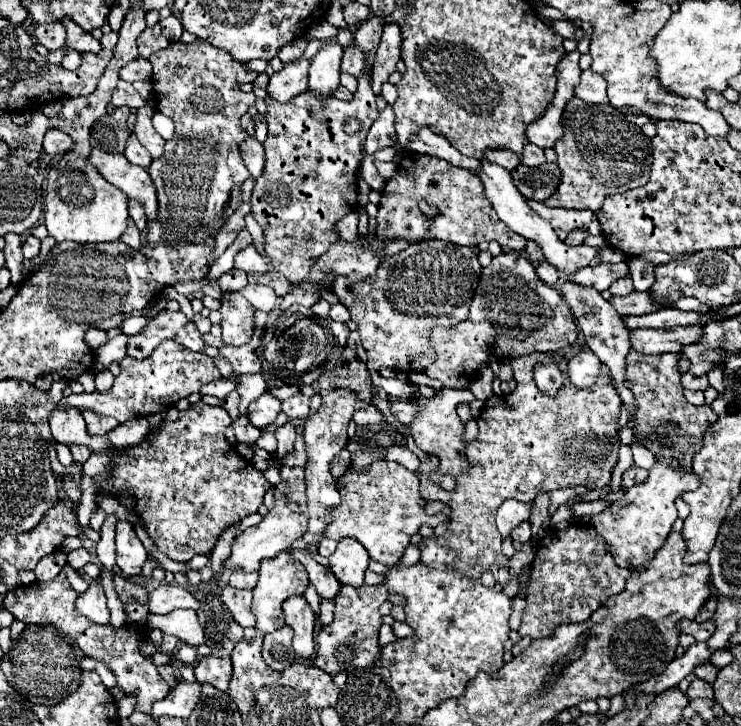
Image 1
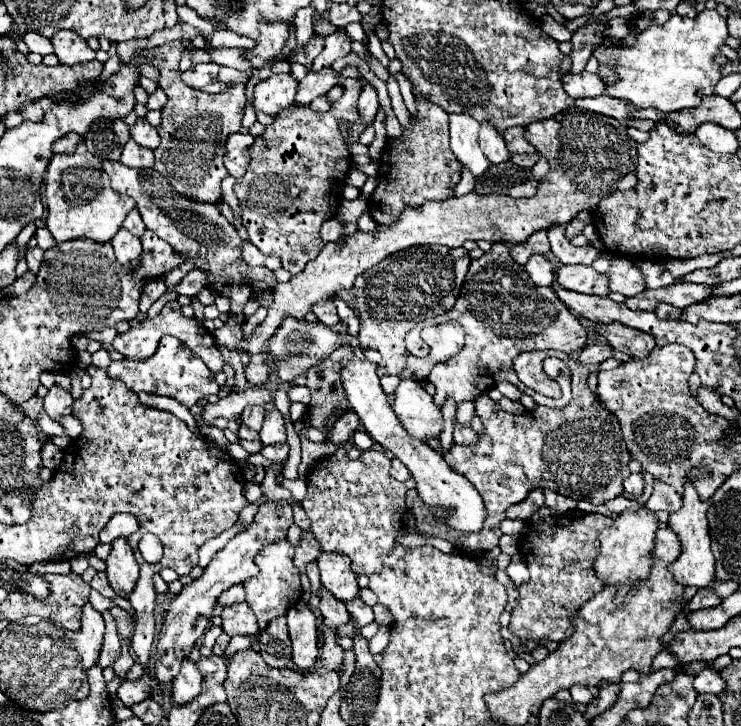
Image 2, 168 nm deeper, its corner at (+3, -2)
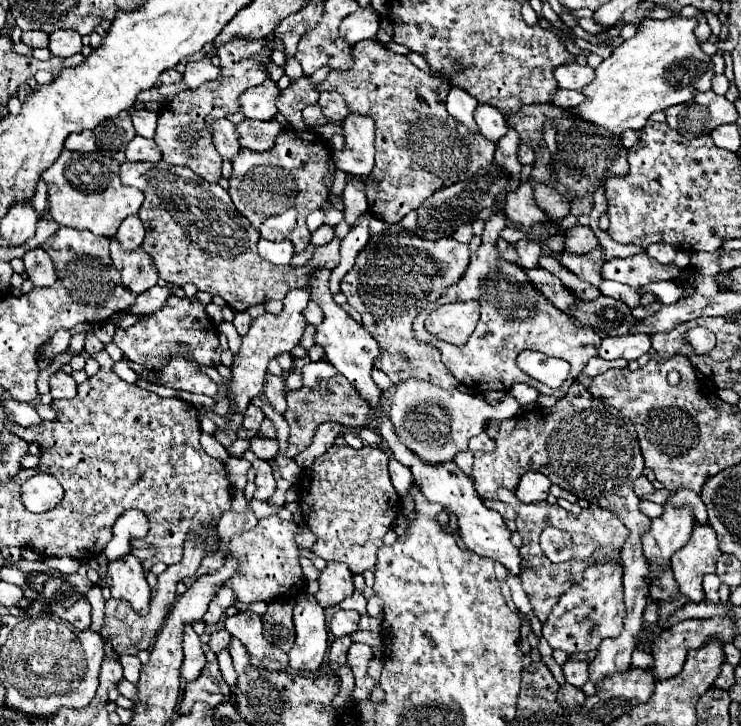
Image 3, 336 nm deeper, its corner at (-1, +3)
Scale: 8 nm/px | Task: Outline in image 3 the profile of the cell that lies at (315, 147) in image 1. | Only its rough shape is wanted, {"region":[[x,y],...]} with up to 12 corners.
{"region":[[282,129],[232,161],[232,203],[262,239],[310,245],[328,143]]}

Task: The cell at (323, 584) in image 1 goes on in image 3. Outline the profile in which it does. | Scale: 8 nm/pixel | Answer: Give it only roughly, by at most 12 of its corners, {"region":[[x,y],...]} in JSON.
{"region":[[338,609],[330,621],[334,637],[358,631],[360,613]]}

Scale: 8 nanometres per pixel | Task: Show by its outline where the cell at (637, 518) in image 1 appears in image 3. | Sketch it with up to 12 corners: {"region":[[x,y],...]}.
{"region":[[604,557],[542,625],[550,647],[594,651],[626,615],[622,559]]}

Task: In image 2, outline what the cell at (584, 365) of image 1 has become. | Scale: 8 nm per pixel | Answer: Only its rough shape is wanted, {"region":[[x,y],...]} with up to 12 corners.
{"region":[[610,344],[582,348],[578,362],[586,366],[612,358]]}

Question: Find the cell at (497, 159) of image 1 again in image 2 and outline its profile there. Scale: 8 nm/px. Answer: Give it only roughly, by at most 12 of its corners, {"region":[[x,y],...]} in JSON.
{"region":[[480,124],[478,144],[492,164],[508,162],[510,152],[492,124]]}

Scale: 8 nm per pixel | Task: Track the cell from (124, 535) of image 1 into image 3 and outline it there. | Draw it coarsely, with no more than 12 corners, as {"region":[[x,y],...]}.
{"region":[[124,555],[108,565],[112,597],[146,615],[150,587],[140,559]]}

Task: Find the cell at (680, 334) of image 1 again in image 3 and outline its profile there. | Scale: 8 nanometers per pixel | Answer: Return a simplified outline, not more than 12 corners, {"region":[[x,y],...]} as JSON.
{"region":[[600,295],[570,311],[606,335],[628,335],[638,323],[628,305]]}

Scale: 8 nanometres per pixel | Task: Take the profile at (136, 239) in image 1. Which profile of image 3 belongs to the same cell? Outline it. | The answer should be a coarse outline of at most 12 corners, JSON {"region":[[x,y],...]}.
{"region":[[116,237],[110,255],[122,283],[144,293],[158,281],[144,249],[124,251]]}

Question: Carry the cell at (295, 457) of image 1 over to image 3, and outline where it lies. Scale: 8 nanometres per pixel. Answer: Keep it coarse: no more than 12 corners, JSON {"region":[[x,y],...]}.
{"region":[[252,437],[256,457],[272,461],[278,453],[276,439]]}

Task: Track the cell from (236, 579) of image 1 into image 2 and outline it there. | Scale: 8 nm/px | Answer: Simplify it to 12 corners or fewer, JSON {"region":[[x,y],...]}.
{"region":[[242,584],[228,588],[218,606],[244,602],[246,594]]}

